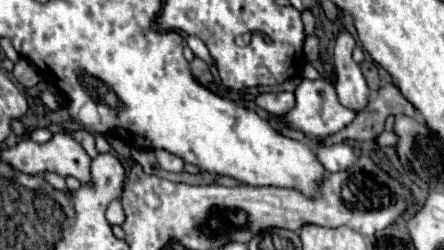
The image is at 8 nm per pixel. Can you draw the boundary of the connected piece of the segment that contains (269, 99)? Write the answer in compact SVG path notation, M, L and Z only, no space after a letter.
M269 92L269 94L259 94L255 98L255 104L269 114L275 116L285 116L293 106L295 106L295 94L293 92Z

